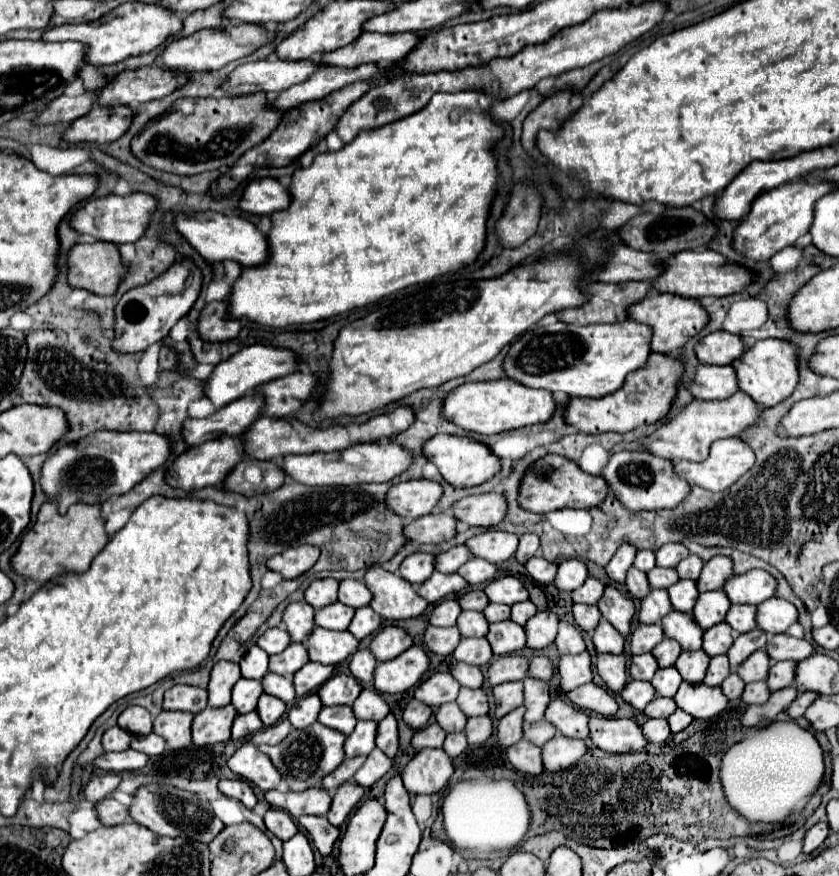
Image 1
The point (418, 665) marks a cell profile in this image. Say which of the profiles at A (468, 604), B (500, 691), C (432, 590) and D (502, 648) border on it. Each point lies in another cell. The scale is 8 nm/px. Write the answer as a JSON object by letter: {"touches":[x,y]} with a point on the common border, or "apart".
{"A":"apart","B":"apart","C":"apart","D":"apart"}

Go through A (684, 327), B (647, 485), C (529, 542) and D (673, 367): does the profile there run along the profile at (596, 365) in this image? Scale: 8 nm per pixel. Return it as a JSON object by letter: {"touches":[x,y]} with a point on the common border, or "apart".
{"A":{"touches":[648,326]},"B":"apart","C":"apart","D":{"touches":[615,390]}}

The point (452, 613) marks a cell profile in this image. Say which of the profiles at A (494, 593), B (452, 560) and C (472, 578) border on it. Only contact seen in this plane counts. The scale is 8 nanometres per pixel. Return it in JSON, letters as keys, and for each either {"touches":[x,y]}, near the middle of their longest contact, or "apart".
{"A":"apart","B":"apart","C":"apart"}

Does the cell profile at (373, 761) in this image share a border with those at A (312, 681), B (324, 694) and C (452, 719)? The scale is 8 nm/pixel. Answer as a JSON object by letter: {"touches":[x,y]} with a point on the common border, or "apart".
{"A":"apart","B":"apart","C":"apart"}

